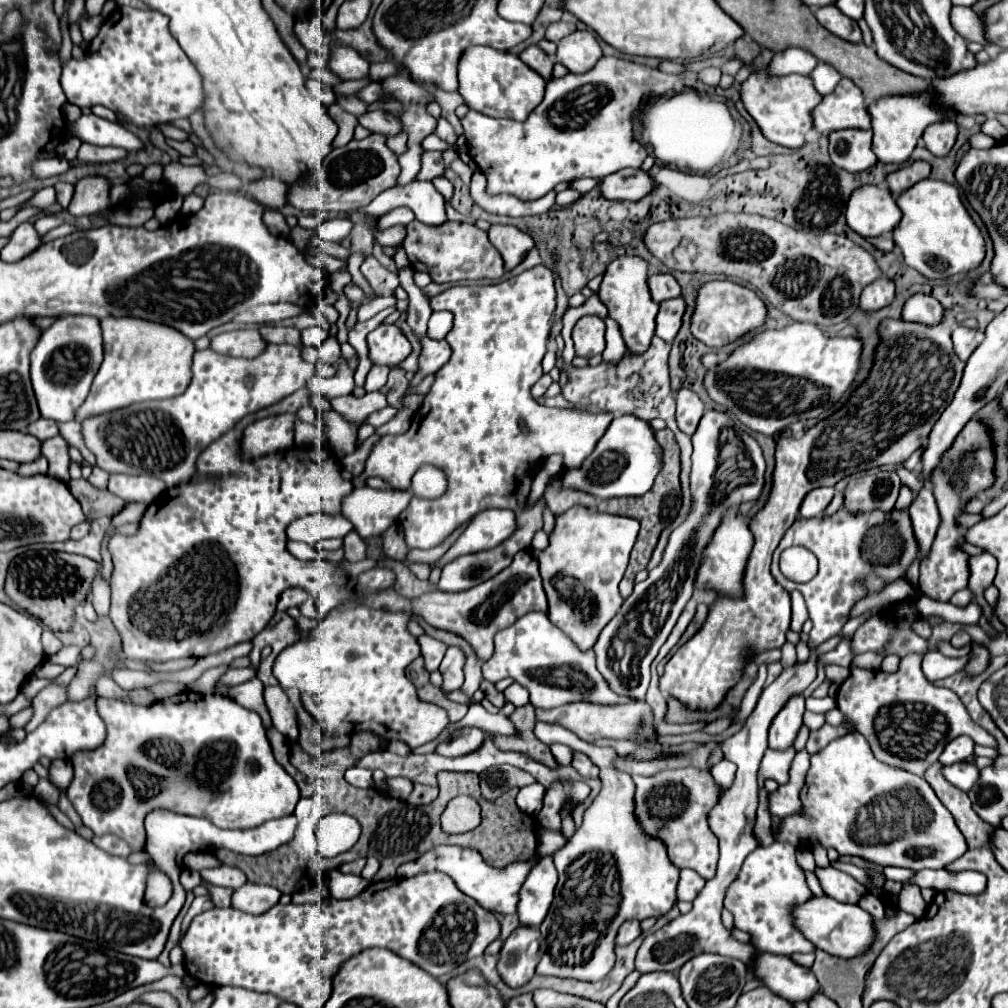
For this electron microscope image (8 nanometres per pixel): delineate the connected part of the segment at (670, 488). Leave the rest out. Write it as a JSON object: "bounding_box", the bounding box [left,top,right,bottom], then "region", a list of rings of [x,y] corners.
{"bounding_box":[598,428,682,598],"region":[[[670,428],[666,430],[658,430],[656,432],[656,438],[660,442],[660,446],[664,448],[664,470],[660,470],[652,490],[640,498],[610,498],[610,500],[602,500],[598,504],[598,510],[608,510],[612,514],[618,514],[618,516],[628,516],[628,518],[636,518],[640,522],[640,534],[638,534],[638,540],[636,540],[636,546],[630,554],[630,564],[628,564],[628,570],[620,582],[620,594],[622,598],[628,598],[632,594],[632,588],[634,588],[634,578],[640,570],[646,570],[648,562],[650,562],[650,556],[652,556],[652,550],[656,548],[658,544],[658,538],[660,538],[660,532],[672,522],[672,518],[680,512],[682,508],[682,488],[680,488],[680,446],[674,438],[674,432]]]}

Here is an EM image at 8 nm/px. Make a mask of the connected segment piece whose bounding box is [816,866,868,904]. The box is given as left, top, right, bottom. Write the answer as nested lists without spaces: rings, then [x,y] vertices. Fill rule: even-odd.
[[[828,866],[828,868],[816,868],[816,876],[824,888],[824,892],[838,902],[848,902],[848,904],[858,904],[860,898],[868,894],[868,890],[858,884],[852,876]]]

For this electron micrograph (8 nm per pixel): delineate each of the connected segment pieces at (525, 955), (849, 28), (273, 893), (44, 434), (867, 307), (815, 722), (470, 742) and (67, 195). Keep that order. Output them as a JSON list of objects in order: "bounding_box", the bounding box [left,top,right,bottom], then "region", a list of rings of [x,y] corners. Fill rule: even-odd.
[{"bounding_box":[496,926,540,988],"region":[[[518,926],[504,942],[498,954],[496,970],[510,988],[522,988],[532,980],[534,968],[540,962],[538,936],[538,928],[528,930],[528,926]]]},{"bounding_box":[814,6,862,42],"region":[[[828,6],[826,10],[816,10],[814,16],[826,30],[830,30],[832,34],[836,34],[848,42],[860,42],[862,40],[862,32],[860,32],[856,20],[844,16],[836,6]]]},{"bounding_box":[232,882,280,914],"region":[[[246,882],[238,888],[234,888],[232,894],[232,906],[238,910],[244,910],[248,914],[262,914],[264,910],[272,908],[280,898],[280,890],[268,884],[254,884]]]},{"bounding_box":[28,418,60,442],"region":[[[40,418],[36,424],[28,426],[28,432],[30,432],[32,436],[36,436],[38,440],[42,440],[42,442],[60,434],[60,432],[58,432],[58,424],[56,424],[54,420],[46,420],[46,418]]]},{"bounding_box":[860,278,894,312],"region":[[[878,278],[876,282],[868,284],[860,296],[860,310],[874,312],[880,310],[894,300],[894,282],[890,278]]]},{"bounding_box":[804,712,826,730],"region":[[[806,712],[804,714],[804,724],[812,730],[820,730],[826,724],[826,716],[824,714],[814,714],[814,712]]]},{"bounding_box":[436,728,484,758],"region":[[[464,728],[460,730],[450,742],[438,744],[436,752],[448,758],[458,758],[476,752],[484,744],[484,732],[478,728]]]},{"bounding_box":[54,182,74,208],"region":[[[60,182],[60,184],[56,184],[54,188],[56,188],[58,204],[60,204],[62,208],[68,208],[68,204],[72,202],[72,196],[74,196],[74,186],[72,186],[72,184],[64,184],[64,182]]]}]

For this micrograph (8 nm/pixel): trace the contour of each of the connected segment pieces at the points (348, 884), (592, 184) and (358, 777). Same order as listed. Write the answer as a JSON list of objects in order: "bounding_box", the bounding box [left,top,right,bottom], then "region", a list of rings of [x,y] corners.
[{"bounding_box":[328,870,368,900],"region":[[[338,870],[330,872],[330,882],[328,884],[330,884],[330,894],[334,898],[338,898],[338,900],[354,898],[354,896],[358,896],[368,886],[368,882],[362,876],[342,874]]]},{"bounding_box":[571,178,598,193],"region":[[[584,178],[584,179],[578,179],[571,182],[571,189],[575,189],[581,193],[586,193],[592,189],[595,189],[598,185],[597,179],[592,178]]]},{"bounding_box":[346,768,372,788],"region":[[[348,768],[346,780],[358,788],[370,788],[372,786],[372,772],[364,770],[364,768]]]}]

